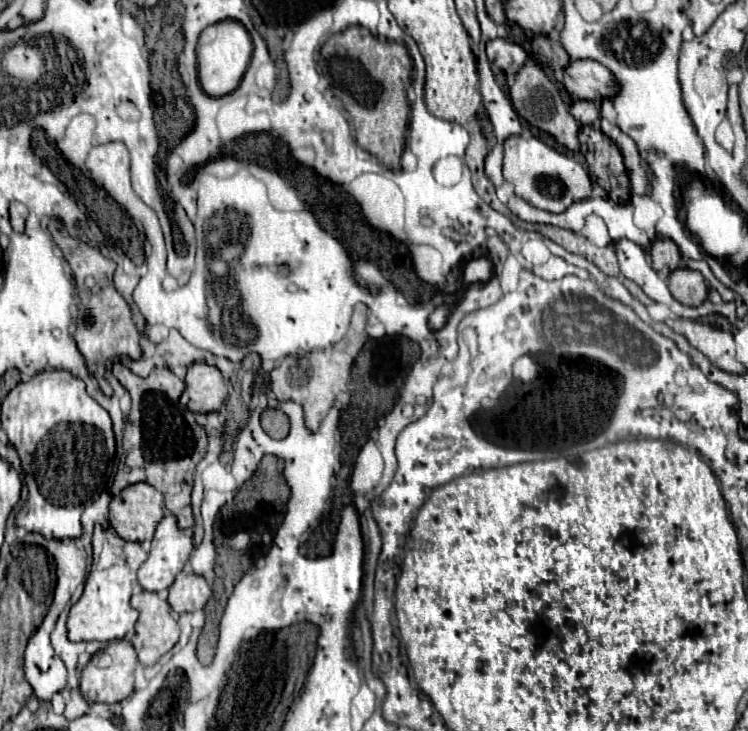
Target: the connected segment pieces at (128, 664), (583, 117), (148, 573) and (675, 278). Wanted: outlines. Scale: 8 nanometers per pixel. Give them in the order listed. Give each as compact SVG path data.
M113 640L105 650L101 650L93 660L83 668L81 672L81 694L83 698L93 704L93 702L105 702L105 704L115 704L125 700L133 692L133 672L137 666L137 654L135 648L129 642L123 640Z
M577 100L577 102L573 102L569 112L583 126L591 126L593 122L599 120L599 106L595 102L591 102L591 100Z
M167 512L157 524L149 558L137 572L143 590L161 592L167 590L175 576L183 570L189 554L193 550L193 540L187 532L177 526L177 518Z
M675 268L669 274L669 290L681 304L687 306L699 306L709 296L709 286L705 278L689 268Z

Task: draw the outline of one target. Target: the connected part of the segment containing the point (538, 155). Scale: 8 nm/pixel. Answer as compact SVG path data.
M509 136L503 144L503 176L513 184L515 194L533 204L535 208L559 214L575 200L591 196L591 180L587 170L573 158L549 148L533 136Z

